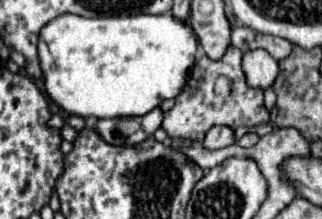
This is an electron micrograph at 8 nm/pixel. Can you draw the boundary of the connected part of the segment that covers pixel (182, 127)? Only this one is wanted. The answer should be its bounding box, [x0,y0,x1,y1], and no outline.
[163,47,269,141]

